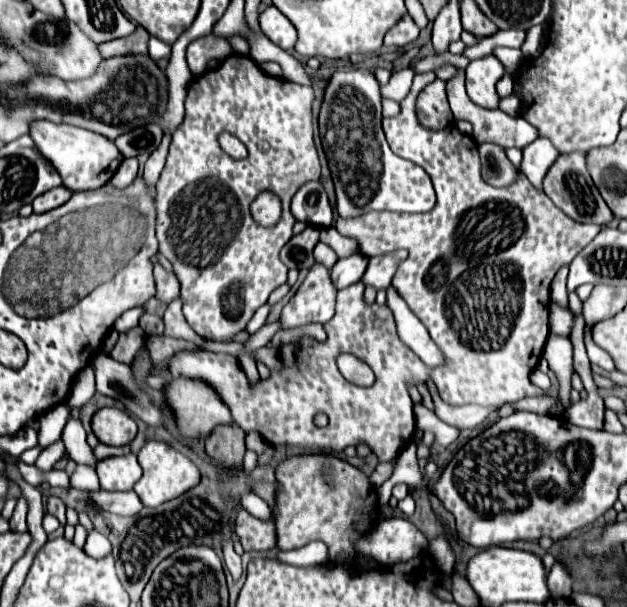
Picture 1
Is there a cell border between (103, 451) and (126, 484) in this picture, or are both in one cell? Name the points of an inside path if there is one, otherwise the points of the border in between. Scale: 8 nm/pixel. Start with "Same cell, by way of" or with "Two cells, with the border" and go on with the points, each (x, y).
Two cells, with the border (99, 460), (103, 460), (104, 458), (111, 458), (114, 456), (128, 455), (131, 453)

